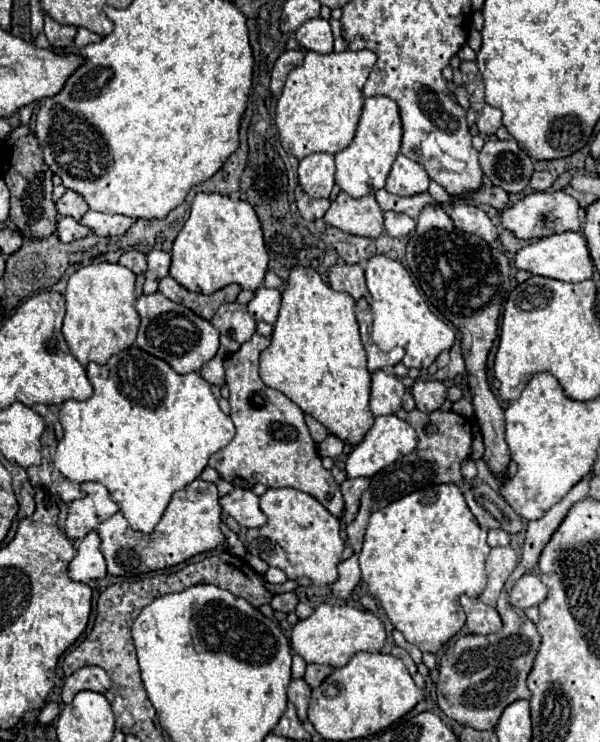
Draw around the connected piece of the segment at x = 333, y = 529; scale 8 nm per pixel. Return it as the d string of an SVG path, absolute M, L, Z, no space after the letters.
M268 488L266 494L260 496L260 510L268 516L268 522L258 530L248 530L246 534L246 550L254 556L260 556L268 566L276 566L286 572L288 580L294 580L298 586L328 586L336 582L338 572L336 566L342 558L344 540L340 538L340 520L332 516L316 498L306 492L294 488Z

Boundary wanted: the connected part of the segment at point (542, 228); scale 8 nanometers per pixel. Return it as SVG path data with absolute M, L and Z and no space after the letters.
M564 190L558 192L532 192L524 198L520 198L514 206L506 208L500 214L500 226L510 230L514 236L522 238L522 240L534 240L534 238L546 238L550 234L558 234L558 232L578 232L580 230L580 220L578 220L578 202L566 194Z

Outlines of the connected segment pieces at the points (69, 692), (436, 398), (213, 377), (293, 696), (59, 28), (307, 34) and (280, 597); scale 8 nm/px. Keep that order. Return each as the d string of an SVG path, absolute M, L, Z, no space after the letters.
M84 666L66 680L62 688L62 700L70 704L70 700L82 690L94 690L104 694L108 688L110 688L110 678L100 666Z
M418 380L412 384L410 392L416 400L416 408L422 412L434 412L446 400L446 386L438 380Z
M214 356L212 360L208 360L202 368L200 368L200 376L214 386L224 386L224 362L220 356Z
M296 678L288 686L288 700L296 706L298 718L304 722L306 720L306 710L310 702L310 686L304 682L304 678Z
M46 16L46 22L44 22L44 34L50 42L52 48L66 48L72 44L74 36L76 36L76 28L74 26L64 26L64 24L58 24L56 20L52 20L50 16Z
M312 18L306 24L302 24L296 30L296 40L306 50L312 50L318 54L332 52L332 30L328 20L324 18Z
M294 592L276 594L276 596L272 596L272 600L270 600L272 610L280 610L280 612L286 612L286 614L294 612L296 604L298 604L298 598L296 598L296 594L294 594Z

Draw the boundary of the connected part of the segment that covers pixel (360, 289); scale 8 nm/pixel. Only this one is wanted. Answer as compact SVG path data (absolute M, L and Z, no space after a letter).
M336 264L328 272L328 282L338 292L348 292L354 300L368 298L364 270L358 264Z

